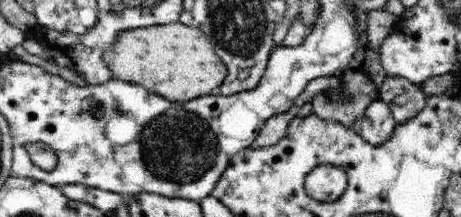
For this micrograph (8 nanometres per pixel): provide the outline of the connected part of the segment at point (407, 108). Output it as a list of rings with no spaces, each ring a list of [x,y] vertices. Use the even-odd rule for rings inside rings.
[[[400,76],[385,77],[379,93],[379,98],[390,106],[396,124],[405,124],[426,105],[427,96],[422,87]]]

